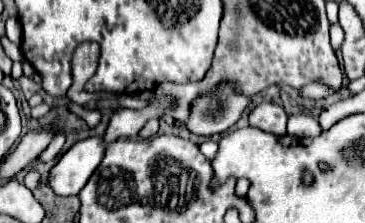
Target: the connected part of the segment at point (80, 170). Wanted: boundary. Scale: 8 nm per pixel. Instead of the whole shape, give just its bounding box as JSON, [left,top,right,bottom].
[49,138,103,196]

